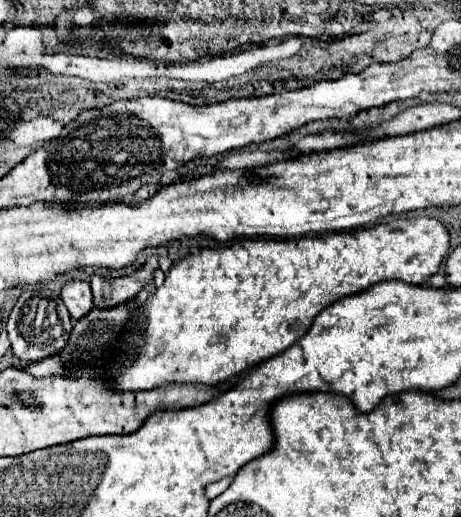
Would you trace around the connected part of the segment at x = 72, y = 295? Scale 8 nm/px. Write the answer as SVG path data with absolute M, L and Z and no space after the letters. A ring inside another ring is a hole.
M67 281L61 287L61 299L65 303L65 307L69 309L73 319L83 317L85 313L91 311L93 307L93 297L91 297L91 287L87 281Z

